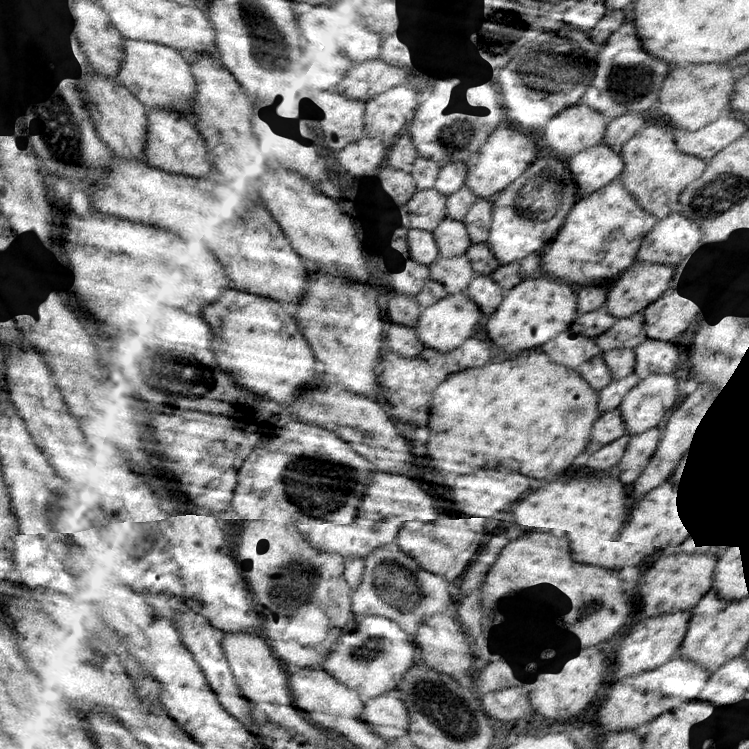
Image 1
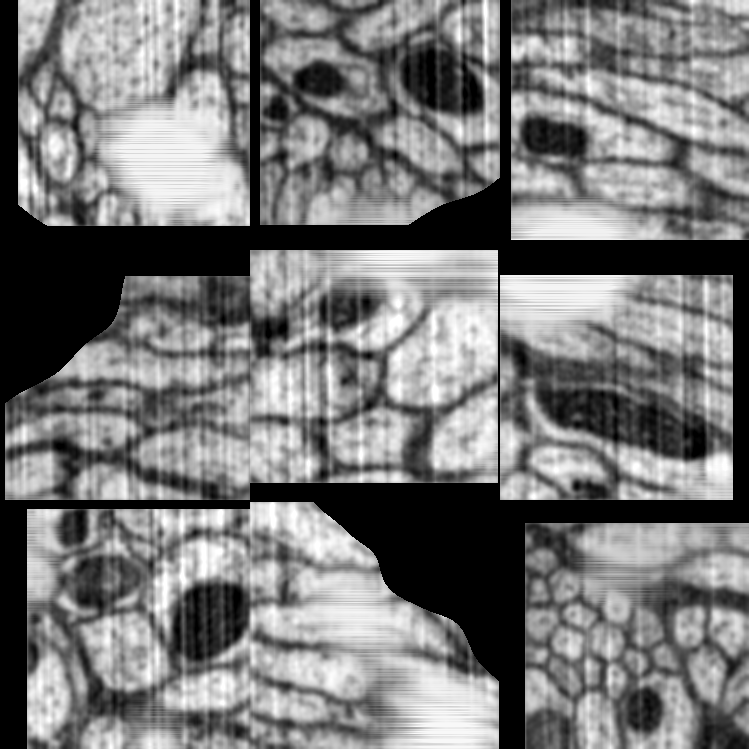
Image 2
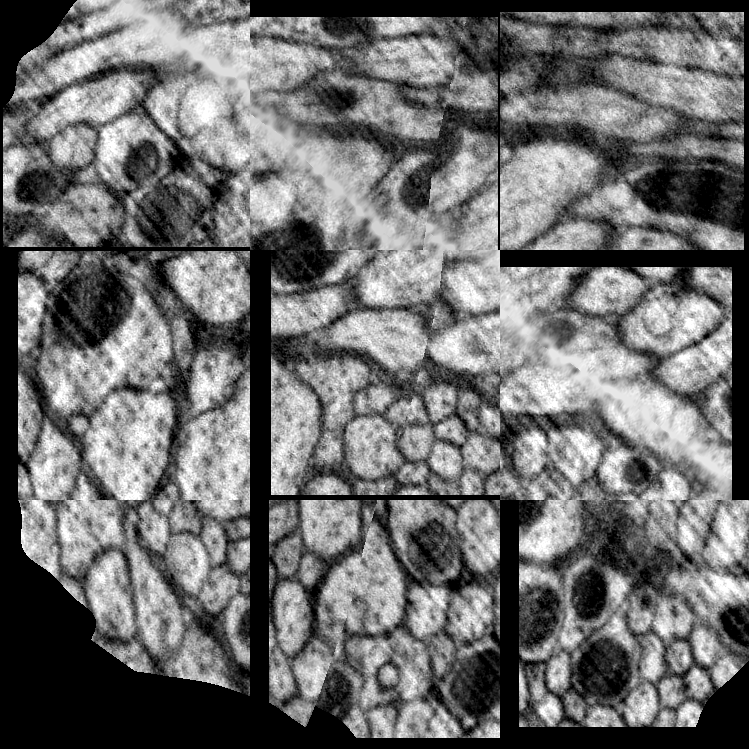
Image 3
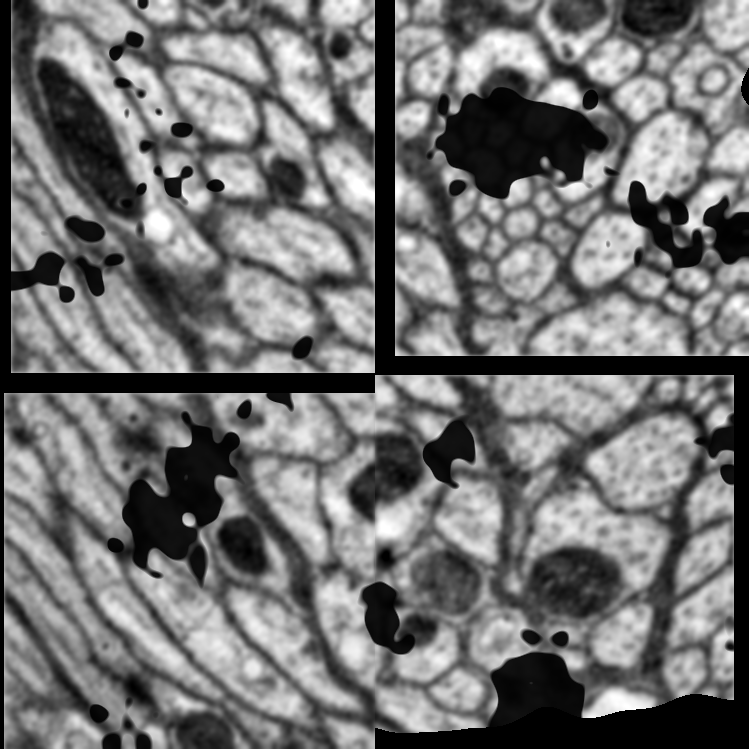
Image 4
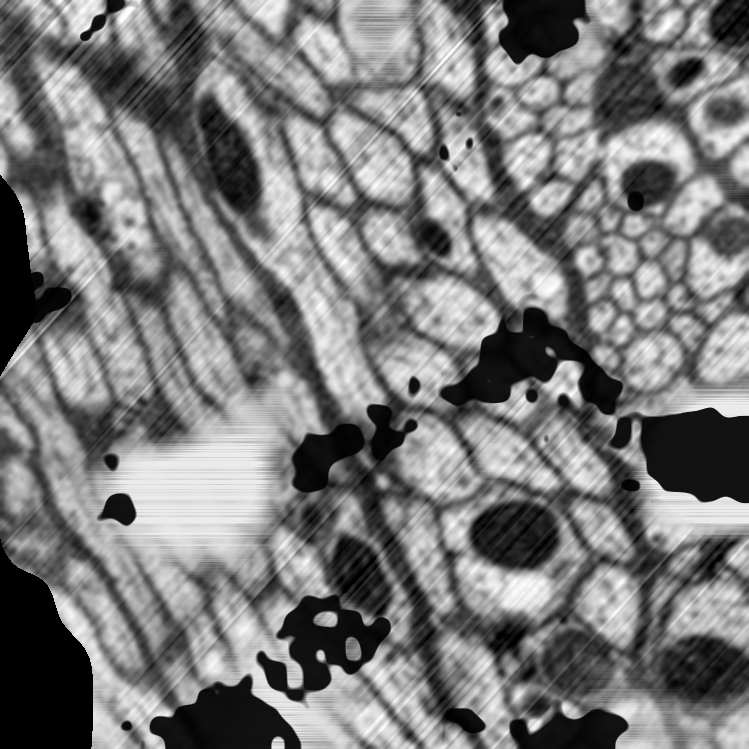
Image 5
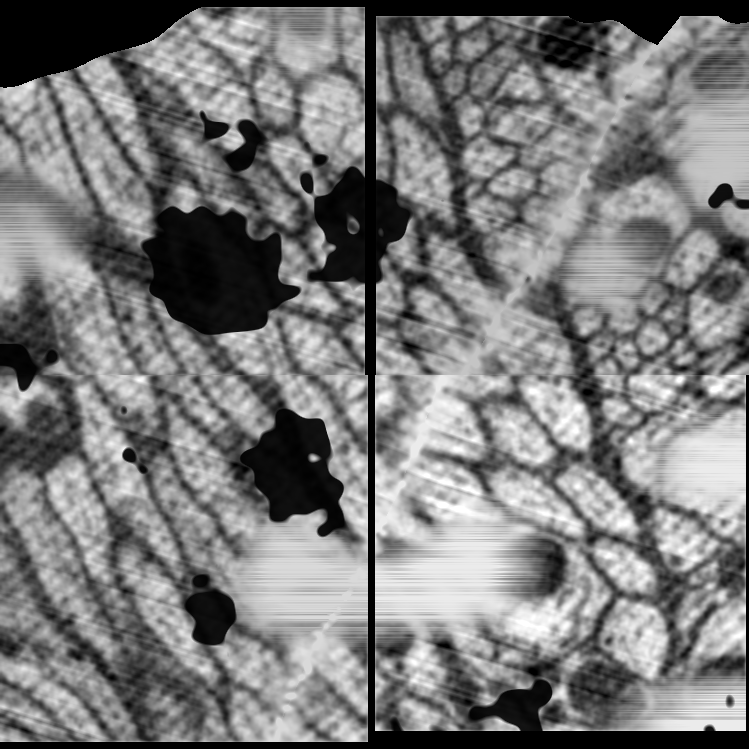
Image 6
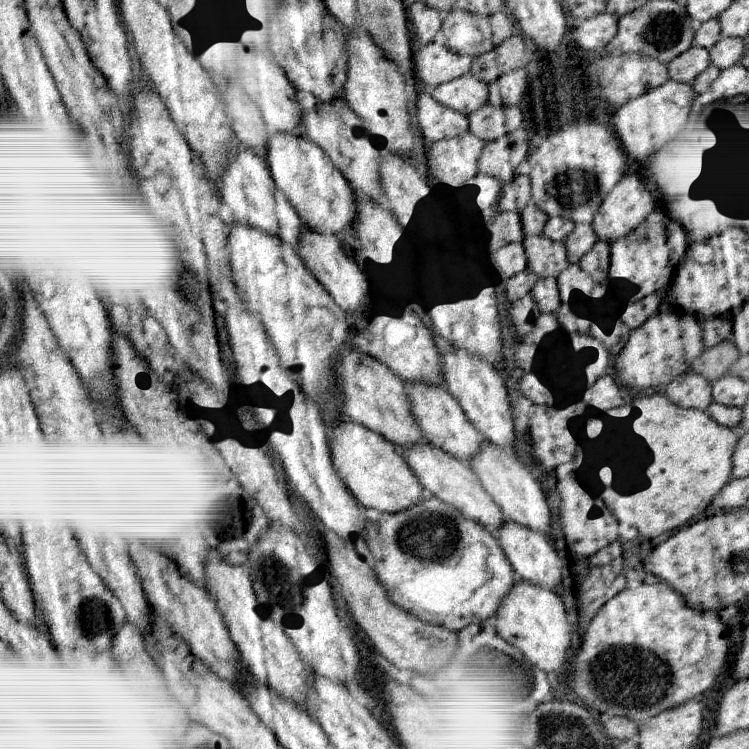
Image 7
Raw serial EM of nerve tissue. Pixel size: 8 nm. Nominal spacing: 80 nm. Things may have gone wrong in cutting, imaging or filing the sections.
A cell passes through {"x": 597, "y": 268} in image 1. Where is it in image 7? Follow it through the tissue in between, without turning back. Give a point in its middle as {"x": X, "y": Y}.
{"x": 717, "y": 276}

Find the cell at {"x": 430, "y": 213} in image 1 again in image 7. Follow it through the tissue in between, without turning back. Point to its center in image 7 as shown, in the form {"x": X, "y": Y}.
{"x": 548, "y": 259}

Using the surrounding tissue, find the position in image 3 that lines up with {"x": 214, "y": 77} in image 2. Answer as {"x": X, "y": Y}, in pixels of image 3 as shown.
{"x": 341, "y": 477}

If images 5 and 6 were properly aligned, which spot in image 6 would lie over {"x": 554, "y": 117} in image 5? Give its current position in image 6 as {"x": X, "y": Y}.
{"x": 529, "y": 208}

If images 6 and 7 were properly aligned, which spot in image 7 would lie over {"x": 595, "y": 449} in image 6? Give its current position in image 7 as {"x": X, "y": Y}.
{"x": 505, "y": 425}

